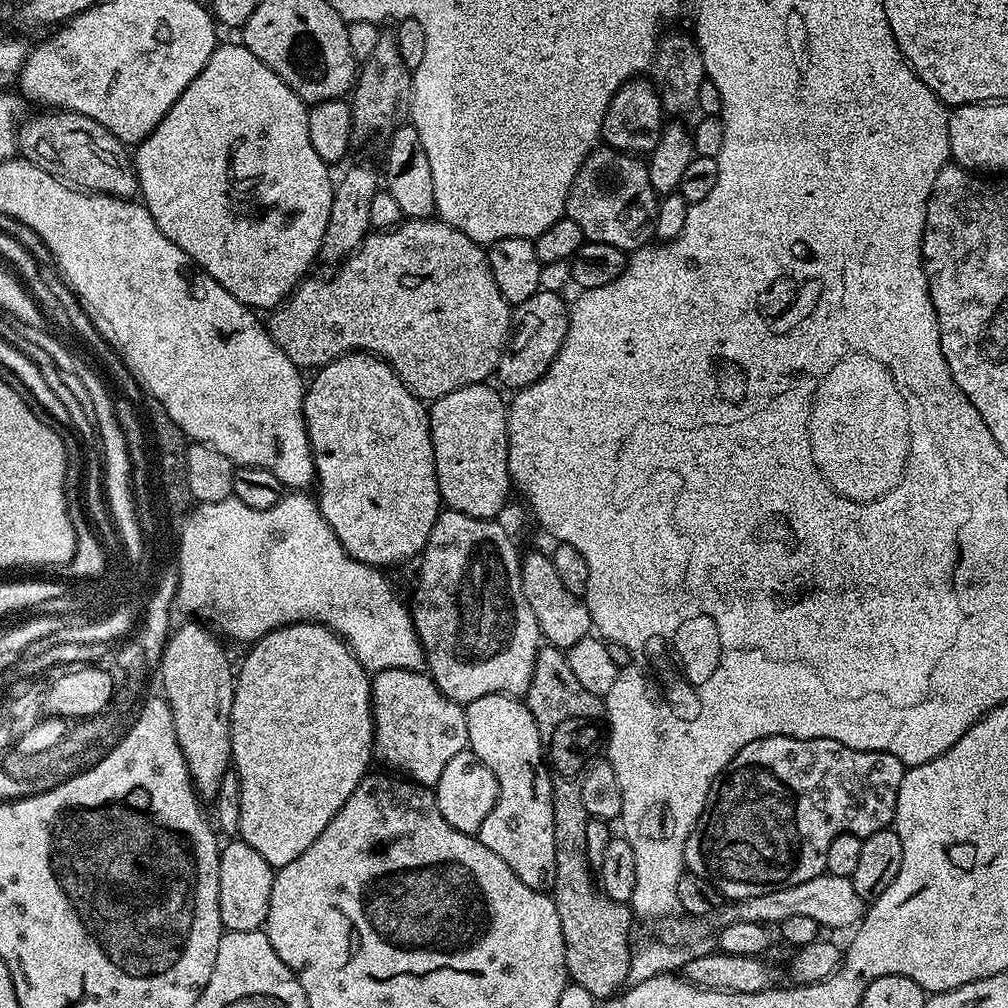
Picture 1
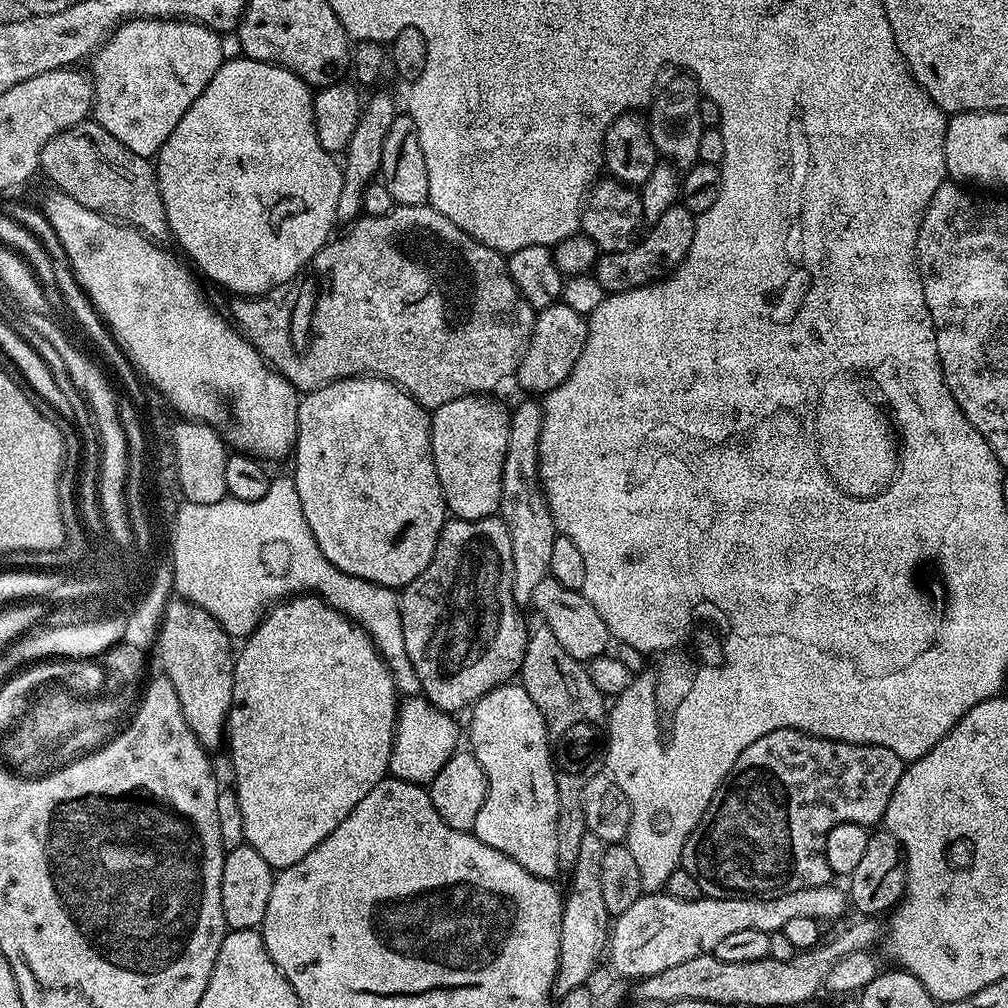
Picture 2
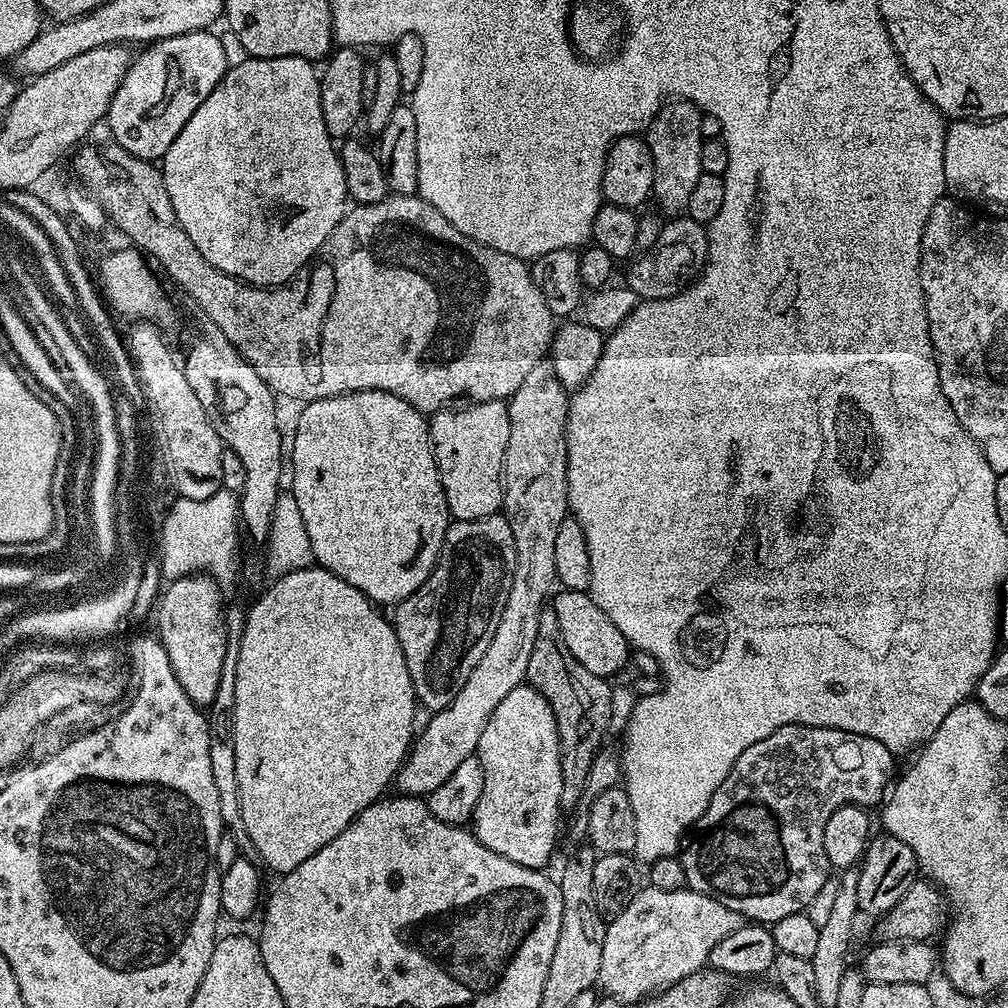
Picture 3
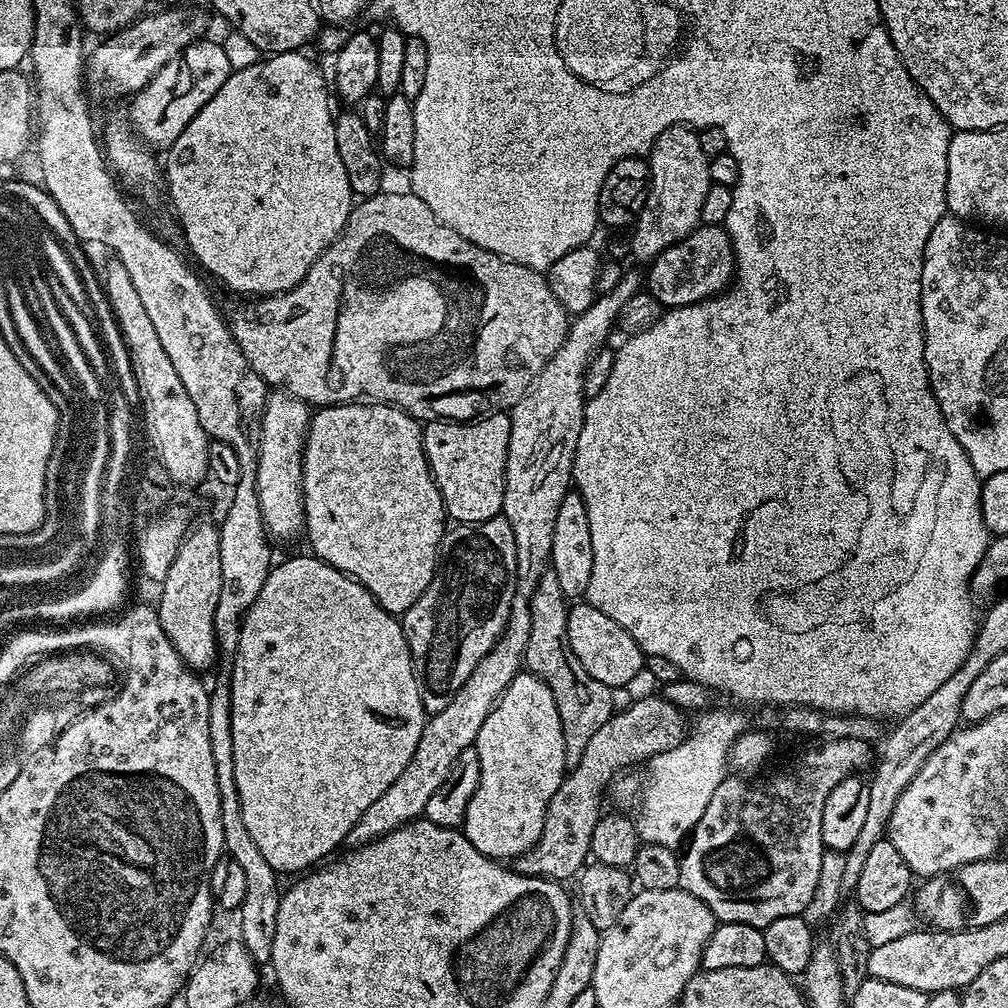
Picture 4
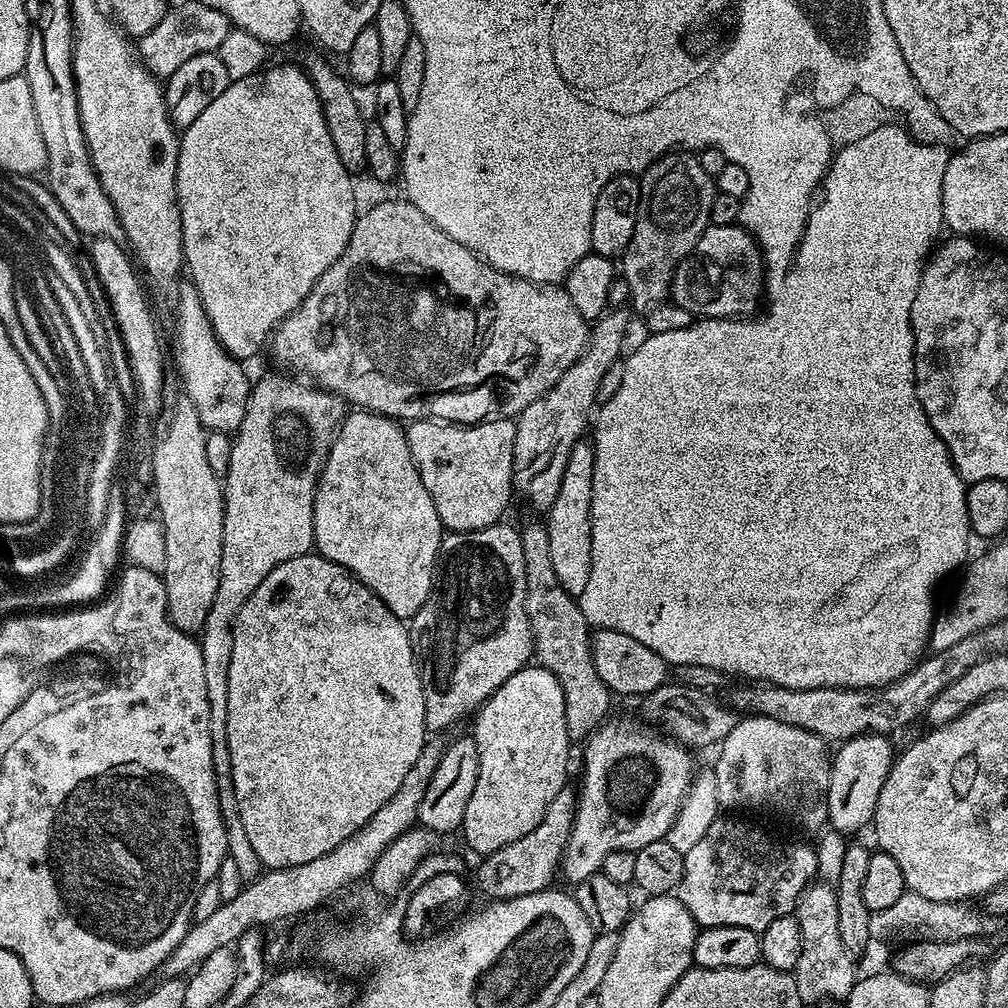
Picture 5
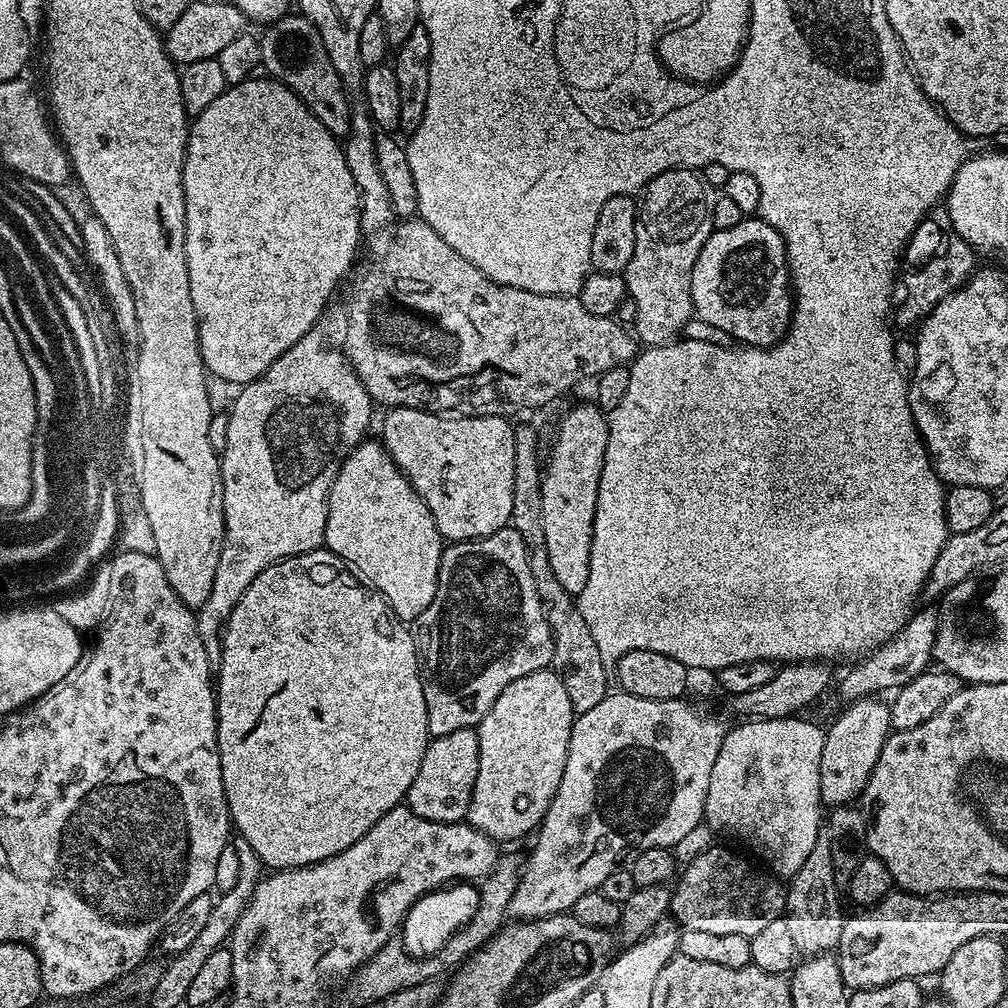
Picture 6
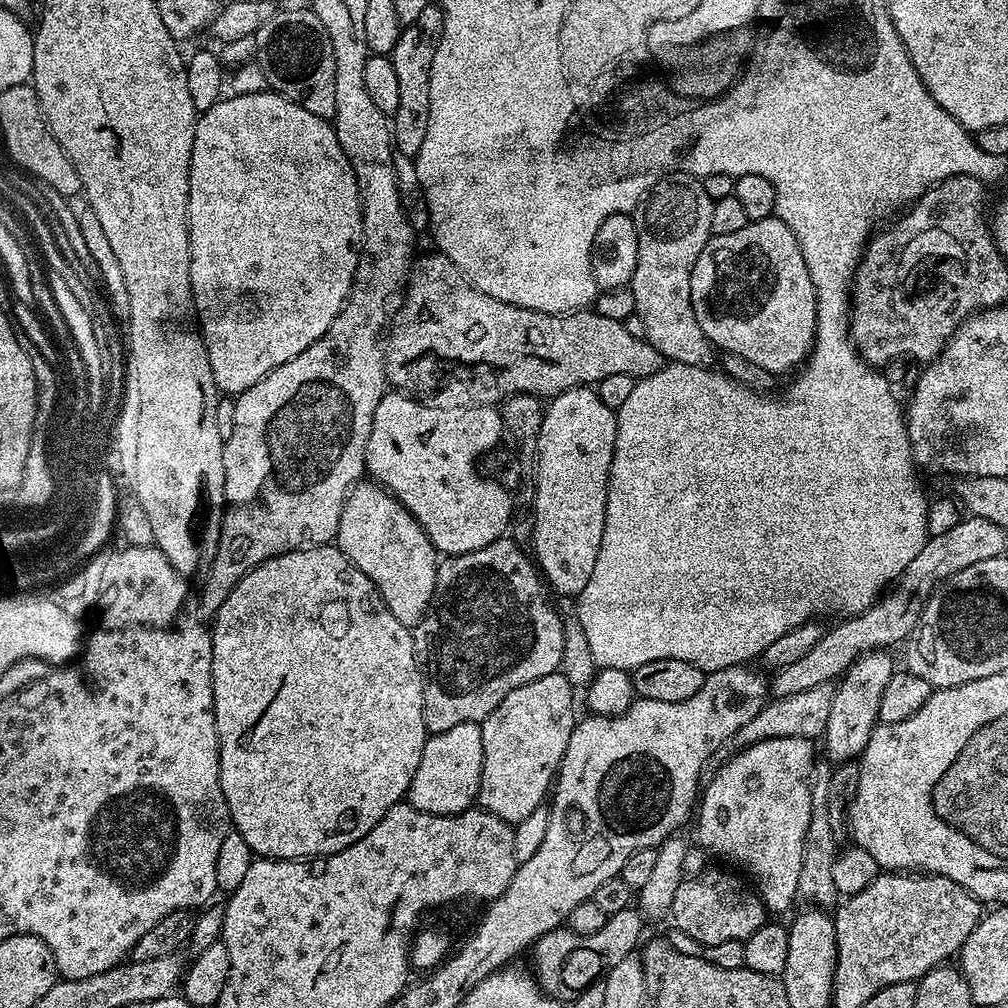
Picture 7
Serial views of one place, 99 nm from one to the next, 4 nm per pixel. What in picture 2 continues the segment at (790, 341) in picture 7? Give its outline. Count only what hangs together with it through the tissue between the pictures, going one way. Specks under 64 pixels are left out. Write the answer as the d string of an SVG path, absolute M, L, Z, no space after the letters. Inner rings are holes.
M677 202L666 210L666 214L662 215L656 224L651 225L643 233L642 238L637 240L633 248L621 252L605 252L599 257L594 267L597 284L604 288L605 293L615 294L652 284L656 280L663 280L686 258L694 242L695 225L696 216L693 212L686 210L683 204Z

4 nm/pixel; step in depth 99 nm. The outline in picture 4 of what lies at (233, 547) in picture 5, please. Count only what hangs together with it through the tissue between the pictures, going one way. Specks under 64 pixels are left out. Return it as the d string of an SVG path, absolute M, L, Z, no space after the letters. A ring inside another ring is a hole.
M279 390L273 391L264 403L264 416L260 420L260 453L256 463L256 485L260 491L262 518L268 526L269 537L288 540L301 535L304 528L304 490L302 472L304 466L304 447L308 442L308 431L312 425L313 413L304 401Z

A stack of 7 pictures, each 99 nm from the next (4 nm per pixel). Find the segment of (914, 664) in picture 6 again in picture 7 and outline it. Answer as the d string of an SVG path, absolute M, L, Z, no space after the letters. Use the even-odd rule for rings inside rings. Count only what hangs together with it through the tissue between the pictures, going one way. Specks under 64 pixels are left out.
M823 684L822 686L814 686L810 690L802 690L802 694L790 694L789 696L778 696L769 699L762 710L758 710L758 714L754 714L754 718L750 718L750 722L746 722L746 726L742 726L742 730L738 730L738 734L734 734L726 743L716 751L715 759L723 762L729 760L730 757L741 752L743 748L748 748L751 744L757 744L763 740L770 738L806 738L813 742L819 741L823 737L826 730L826 722L830 718L830 706L832 699L836 693L836 684Z

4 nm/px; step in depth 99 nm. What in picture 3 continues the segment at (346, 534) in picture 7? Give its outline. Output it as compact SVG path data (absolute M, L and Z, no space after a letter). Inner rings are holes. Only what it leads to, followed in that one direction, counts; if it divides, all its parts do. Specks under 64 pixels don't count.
M366 390L365 392L347 392L341 396L331 396L321 400L309 400L303 405L300 417L296 420L296 433L290 444L290 460L292 456L292 488L290 495L294 502L298 502L298 510L302 514L302 526L306 526L306 538L310 538L312 555L315 563L321 568L328 569L338 578L350 582L350 586L357 588L377 606L395 606L423 586L426 578L434 570L436 560L444 545L444 535L450 523L450 513L446 494L442 490L442 482L438 474L436 459L432 453L432 439L428 433L429 421L425 413L418 411L410 402L398 398L392 392Z

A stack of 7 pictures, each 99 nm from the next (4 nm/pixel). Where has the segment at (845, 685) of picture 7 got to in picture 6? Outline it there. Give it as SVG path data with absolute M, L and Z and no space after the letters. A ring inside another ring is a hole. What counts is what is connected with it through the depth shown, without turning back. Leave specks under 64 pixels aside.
M880 698L851 701L832 725L827 725L820 763L820 798L825 805L851 805L864 791L870 774L882 754L882 746L893 731L890 707Z

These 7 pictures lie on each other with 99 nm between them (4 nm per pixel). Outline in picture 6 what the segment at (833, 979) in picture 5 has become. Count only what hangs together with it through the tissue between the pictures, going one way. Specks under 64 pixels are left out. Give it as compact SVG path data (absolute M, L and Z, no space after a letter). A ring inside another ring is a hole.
M821 834L818 842L814 842L814 850L810 850L810 858L802 862L802 870L792 875L786 888L786 915L799 955L823 955L839 947L846 919L840 896L842 900L842 888L835 882L831 842Z

